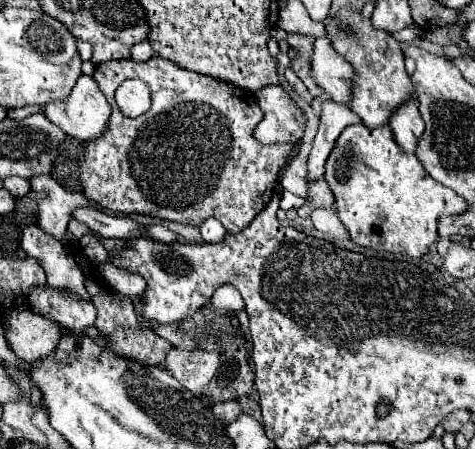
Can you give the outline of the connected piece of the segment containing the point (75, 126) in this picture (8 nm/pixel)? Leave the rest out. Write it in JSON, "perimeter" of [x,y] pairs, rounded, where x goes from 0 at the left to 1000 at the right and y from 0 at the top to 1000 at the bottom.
{"perimeter":[[[192,169],[162,174],[145,218],[137,218],[137,227],[103,227],[103,232],[95,232],[91,249],[95,249],[95,258],[103,258],[103,272],[120,276],[141,303],[162,307],[162,312],[196,312],[196,307],[204,307],[221,290],[221,276],[225,276],[229,254],[234,254],[217,205],[208,200],[204,183]]]}

